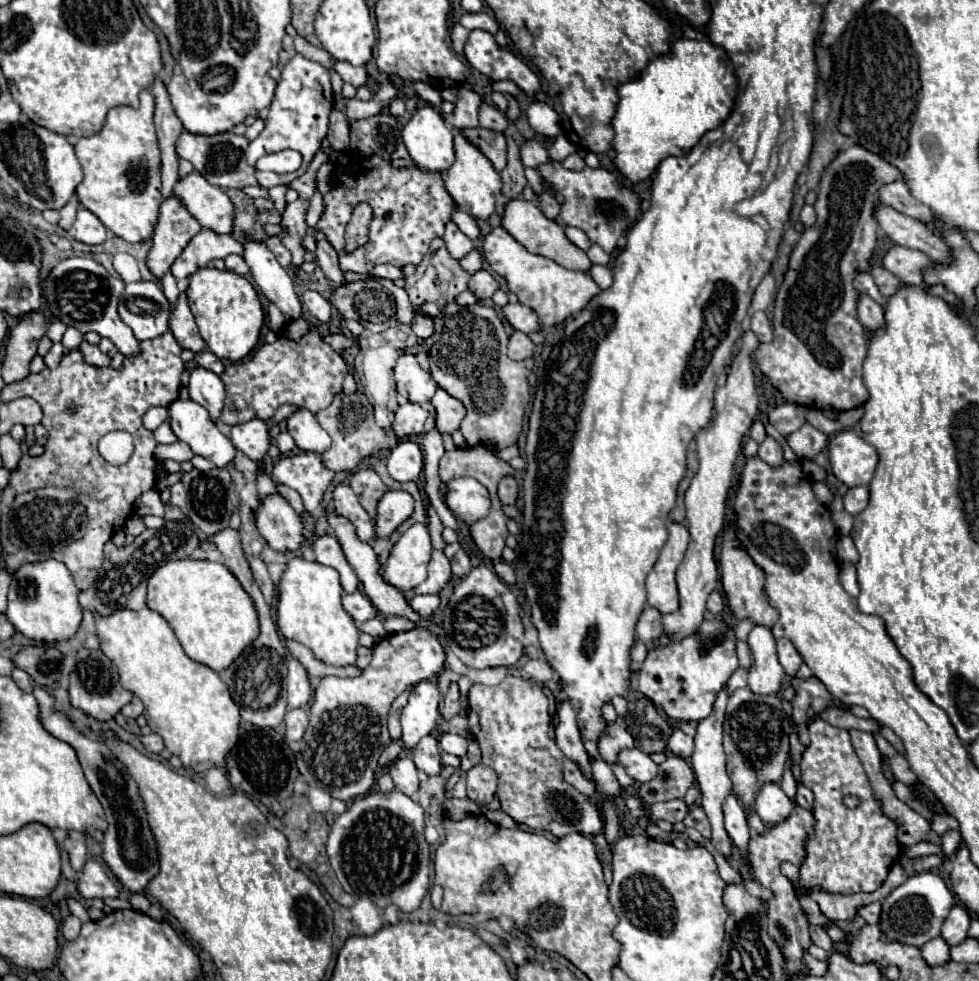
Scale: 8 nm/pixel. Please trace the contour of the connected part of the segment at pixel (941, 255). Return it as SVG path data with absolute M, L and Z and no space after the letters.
M879 204L875 210L875 218L883 232L899 246L921 250L931 256L935 262L951 262L951 250L935 230L927 230L927 224L921 220L909 218L889 206Z

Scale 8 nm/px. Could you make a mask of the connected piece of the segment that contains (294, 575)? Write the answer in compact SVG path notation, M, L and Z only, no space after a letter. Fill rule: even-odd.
M295 556L287 562L277 588L277 626L285 638L309 646L313 654L327 664L355 664L359 630L341 606L343 588L339 584L339 574L333 568Z

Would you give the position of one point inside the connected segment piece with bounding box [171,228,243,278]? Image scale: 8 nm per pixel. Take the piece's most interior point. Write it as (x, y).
(207, 246)

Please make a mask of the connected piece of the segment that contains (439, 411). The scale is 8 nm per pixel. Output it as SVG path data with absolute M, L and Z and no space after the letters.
M437 388L435 396L431 398L431 404L435 412L435 428L441 434L453 434L465 418L463 404L457 398L449 396L443 388Z

